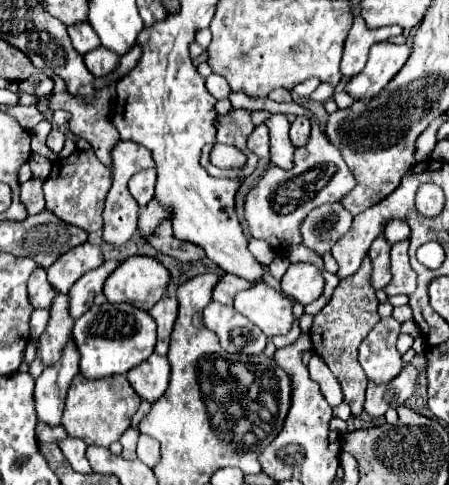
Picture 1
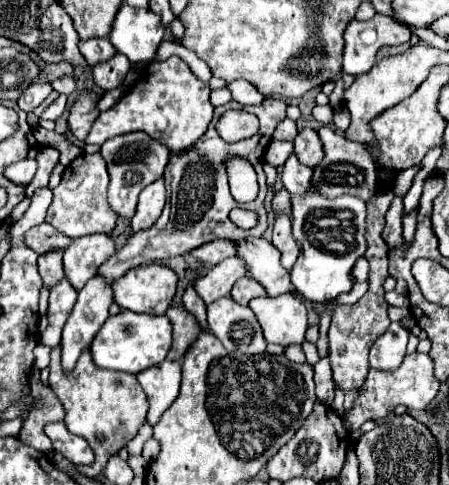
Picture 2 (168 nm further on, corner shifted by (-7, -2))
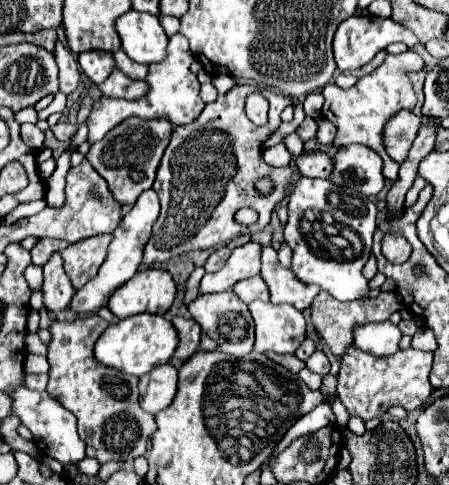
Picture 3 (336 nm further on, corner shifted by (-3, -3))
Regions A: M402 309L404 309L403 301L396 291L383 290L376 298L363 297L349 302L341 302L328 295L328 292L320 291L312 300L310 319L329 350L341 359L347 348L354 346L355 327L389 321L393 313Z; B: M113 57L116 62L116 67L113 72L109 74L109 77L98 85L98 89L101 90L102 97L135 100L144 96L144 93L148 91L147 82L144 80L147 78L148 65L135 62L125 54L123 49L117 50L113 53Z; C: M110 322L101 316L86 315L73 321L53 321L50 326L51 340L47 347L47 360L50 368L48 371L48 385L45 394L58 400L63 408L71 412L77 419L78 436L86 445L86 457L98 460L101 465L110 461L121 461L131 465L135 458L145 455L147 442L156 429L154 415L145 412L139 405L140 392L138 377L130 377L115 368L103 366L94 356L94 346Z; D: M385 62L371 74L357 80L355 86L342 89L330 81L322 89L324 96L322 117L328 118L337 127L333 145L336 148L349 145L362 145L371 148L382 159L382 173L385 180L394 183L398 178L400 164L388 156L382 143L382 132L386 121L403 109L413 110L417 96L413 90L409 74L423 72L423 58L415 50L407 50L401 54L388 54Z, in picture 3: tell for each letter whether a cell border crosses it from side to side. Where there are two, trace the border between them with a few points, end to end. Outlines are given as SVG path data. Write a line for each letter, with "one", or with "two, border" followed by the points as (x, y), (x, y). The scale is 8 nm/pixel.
A: one
B: two, border (115, 67), (118, 67), (133, 80), (143, 81)
C: one
D: one

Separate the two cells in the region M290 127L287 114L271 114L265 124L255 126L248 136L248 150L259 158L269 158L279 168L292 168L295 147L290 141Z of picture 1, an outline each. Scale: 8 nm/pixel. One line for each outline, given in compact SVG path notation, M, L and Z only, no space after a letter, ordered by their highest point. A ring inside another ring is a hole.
M275 113L265 120L269 129L269 161L282 169L290 169L293 166L293 154L295 147L289 136L291 122L285 113Z
M265 124L255 126L247 138L247 148L259 158L269 158L269 129Z

